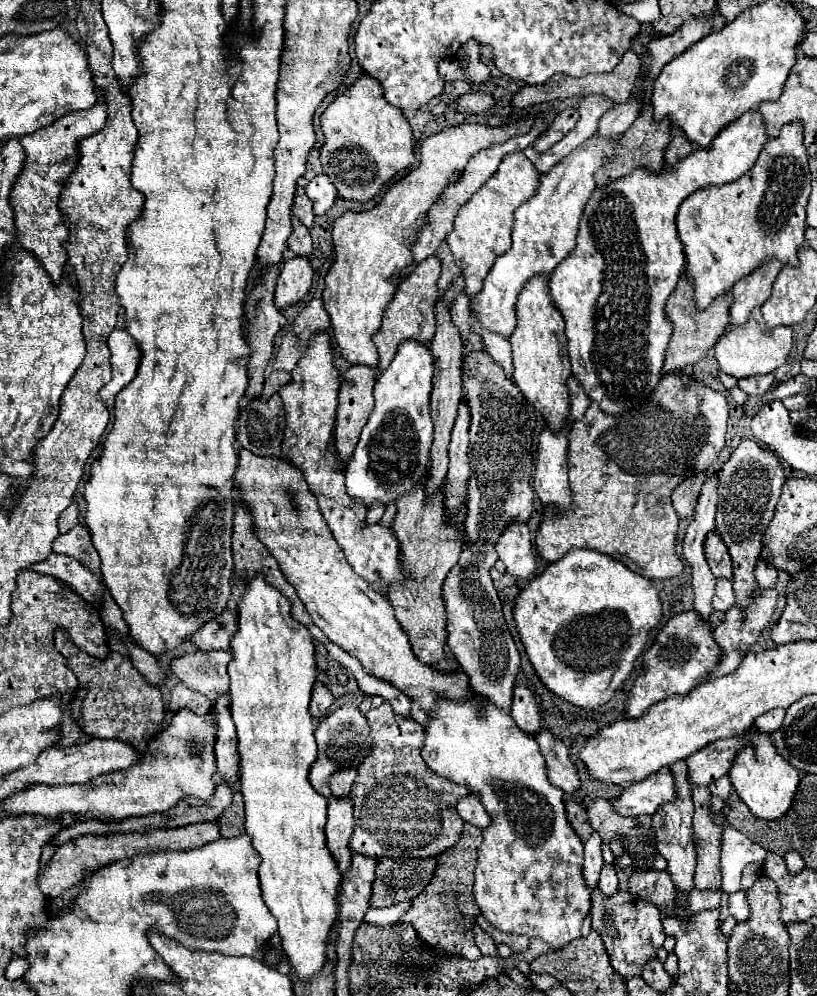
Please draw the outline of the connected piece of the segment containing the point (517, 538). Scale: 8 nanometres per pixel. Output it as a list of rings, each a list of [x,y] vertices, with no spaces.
[[[514,522],[498,538],[496,552],[506,564],[506,572],[516,578],[530,578],[536,574],[536,550],[524,522]]]

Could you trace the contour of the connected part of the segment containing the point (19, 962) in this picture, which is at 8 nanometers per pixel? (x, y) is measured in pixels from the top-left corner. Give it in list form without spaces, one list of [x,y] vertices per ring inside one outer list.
[[[16,956],[16,958],[12,958],[12,962],[10,962],[8,968],[6,968],[6,978],[8,978],[8,980],[22,978],[22,974],[24,974],[26,970],[28,970],[28,962],[26,962],[26,958]]]

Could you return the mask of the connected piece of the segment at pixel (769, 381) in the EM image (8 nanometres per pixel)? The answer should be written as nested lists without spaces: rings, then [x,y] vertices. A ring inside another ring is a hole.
[[[764,374],[764,376],[748,376],[748,378],[740,378],[738,380],[740,390],[744,390],[748,396],[762,396],[766,392],[772,390],[774,386],[774,376],[772,374]]]

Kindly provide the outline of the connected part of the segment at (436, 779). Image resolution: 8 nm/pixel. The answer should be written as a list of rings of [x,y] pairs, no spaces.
[[[382,702],[378,708],[372,708],[366,714],[370,734],[372,734],[372,750],[362,760],[358,768],[356,782],[350,790],[350,798],[354,802],[354,834],[350,838],[350,848],[358,854],[372,858],[428,858],[438,856],[458,842],[464,820],[456,812],[456,800],[468,794],[466,786],[460,786],[448,778],[434,774],[422,758],[424,746],[424,726],[420,726],[412,718],[400,718],[394,714],[388,702]]]

